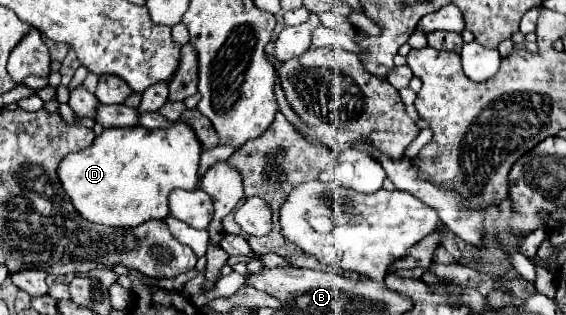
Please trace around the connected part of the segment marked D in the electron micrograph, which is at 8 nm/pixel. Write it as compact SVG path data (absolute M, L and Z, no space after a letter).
M181 120L173 122L167 130L147 130L141 126L105 128L103 134L97 136L89 148L65 156L57 166L57 176L73 208L77 208L77 212L85 220L113 228L135 228L147 220L161 220L167 216L167 196L171 190L193 190L199 184L199 156L201 144L195 132Z

